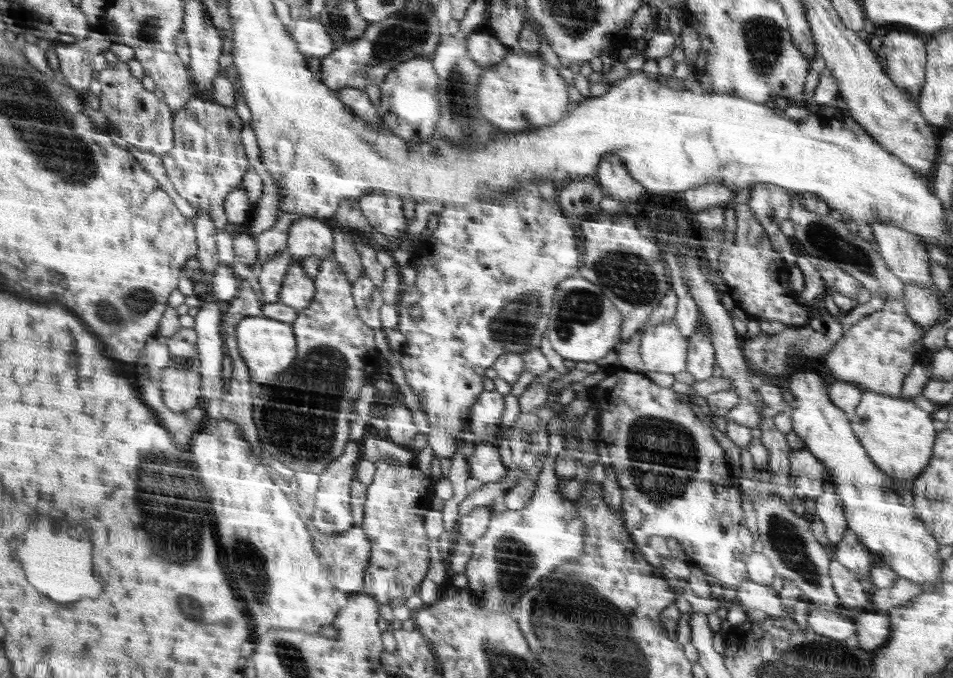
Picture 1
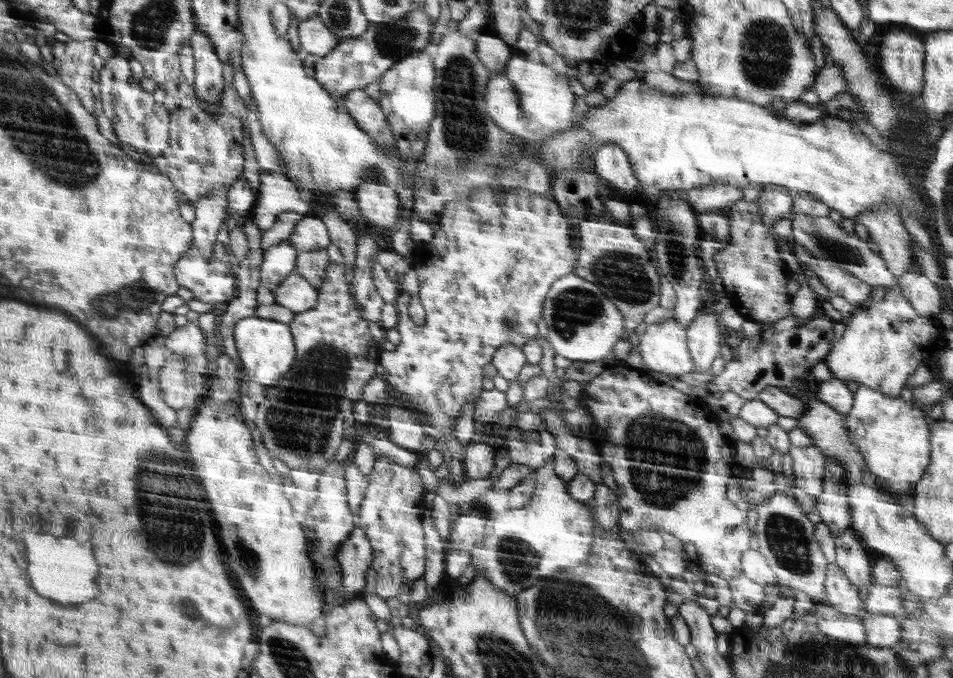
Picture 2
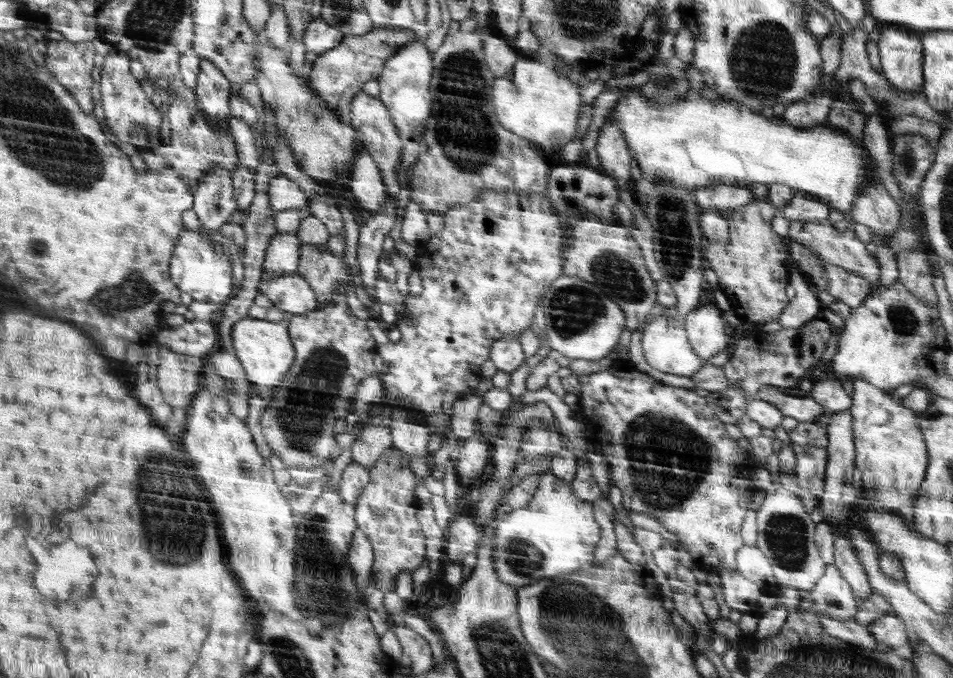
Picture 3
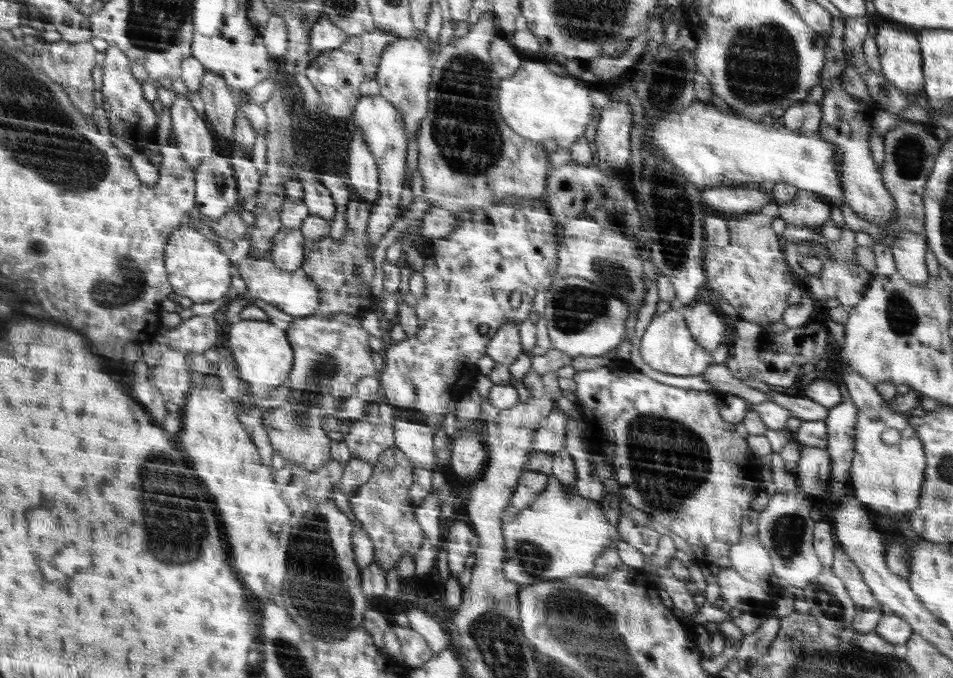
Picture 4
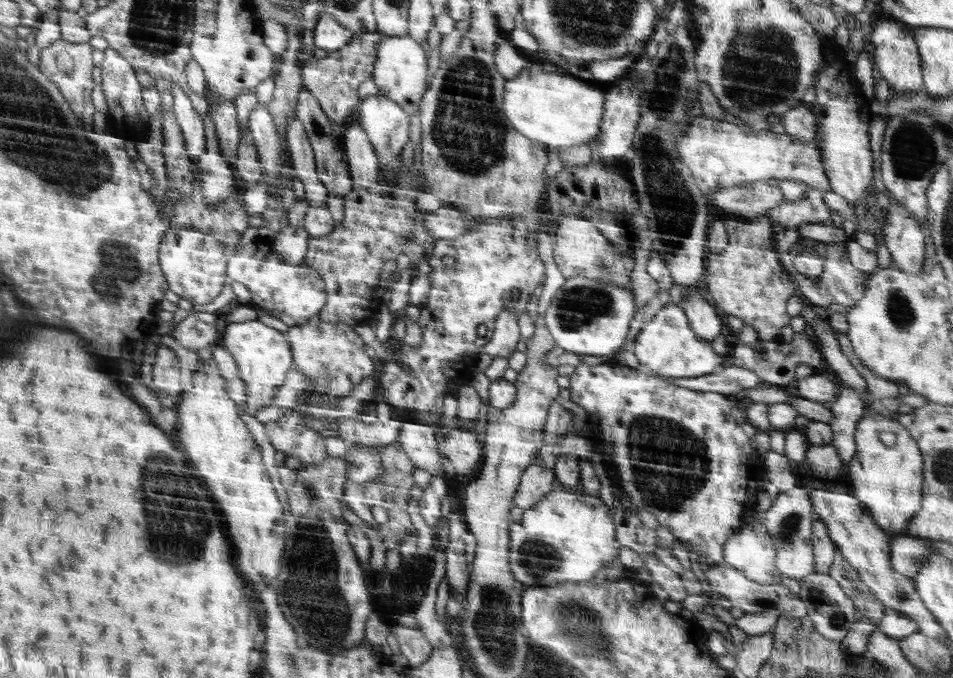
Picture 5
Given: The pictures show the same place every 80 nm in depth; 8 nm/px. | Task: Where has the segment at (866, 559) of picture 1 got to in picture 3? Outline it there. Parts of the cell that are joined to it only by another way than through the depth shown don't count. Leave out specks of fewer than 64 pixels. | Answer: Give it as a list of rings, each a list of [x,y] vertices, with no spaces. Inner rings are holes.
[[[838,536],[833,542],[833,565],[838,569],[840,576],[848,582],[853,595],[863,602],[870,595],[872,588],[864,567],[856,556],[850,539],[845,536]]]

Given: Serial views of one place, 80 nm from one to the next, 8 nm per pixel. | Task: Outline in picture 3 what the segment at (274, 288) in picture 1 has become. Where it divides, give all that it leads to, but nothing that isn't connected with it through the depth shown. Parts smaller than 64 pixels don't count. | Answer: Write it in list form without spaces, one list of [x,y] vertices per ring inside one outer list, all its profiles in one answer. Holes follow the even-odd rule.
[[[296,233],[274,235],[265,254],[264,273],[273,277],[297,273],[301,245]]]

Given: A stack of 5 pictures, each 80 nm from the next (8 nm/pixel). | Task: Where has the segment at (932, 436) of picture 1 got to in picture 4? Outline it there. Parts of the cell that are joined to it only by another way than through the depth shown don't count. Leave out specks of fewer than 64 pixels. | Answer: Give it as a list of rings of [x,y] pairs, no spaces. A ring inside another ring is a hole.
[[[842,364],[842,380],[848,388],[850,398],[855,402],[858,409],[858,419],[855,429],[855,451],[851,462],[851,492],[865,507],[878,512],[885,526],[898,526],[895,520],[900,520],[907,513],[911,513],[919,507],[922,483],[925,473],[925,452],[923,444],[918,438],[917,431],[906,420],[904,414],[887,407],[886,399],[877,391],[875,384],[866,380],[852,367]],[[885,430],[899,430],[901,440],[898,445],[886,445],[881,439]]]

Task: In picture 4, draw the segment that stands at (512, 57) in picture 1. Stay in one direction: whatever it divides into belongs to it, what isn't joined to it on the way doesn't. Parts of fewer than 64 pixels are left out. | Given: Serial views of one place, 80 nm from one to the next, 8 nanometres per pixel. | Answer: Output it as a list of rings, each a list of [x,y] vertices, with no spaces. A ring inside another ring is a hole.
[[[524,62],[510,78],[499,83],[499,108],[509,127],[519,136],[540,144],[553,154],[568,149],[584,136],[594,108],[590,90],[572,78],[562,78],[546,68],[542,62]],[[510,120],[510,122],[508,122]]]

